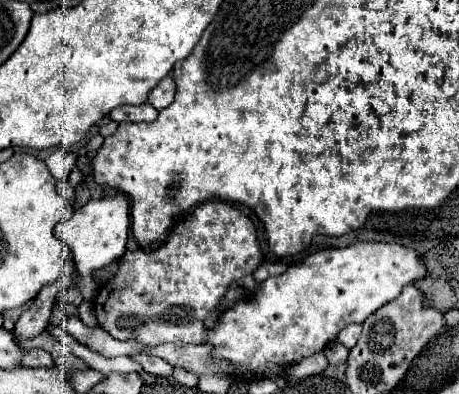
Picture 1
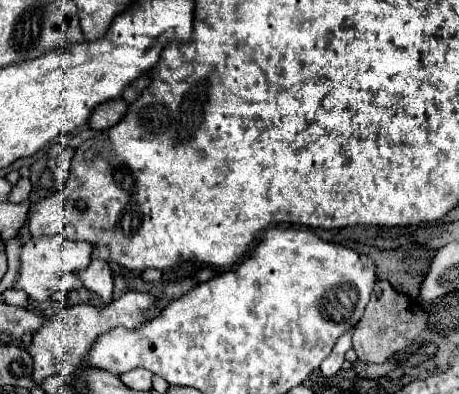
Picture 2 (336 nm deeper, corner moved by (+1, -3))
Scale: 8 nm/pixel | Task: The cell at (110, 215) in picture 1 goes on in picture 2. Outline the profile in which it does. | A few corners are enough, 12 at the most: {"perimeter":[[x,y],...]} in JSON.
{"perimeter":[[64,236],[22,246],[16,288],[32,300],[78,290],[90,242]]}

